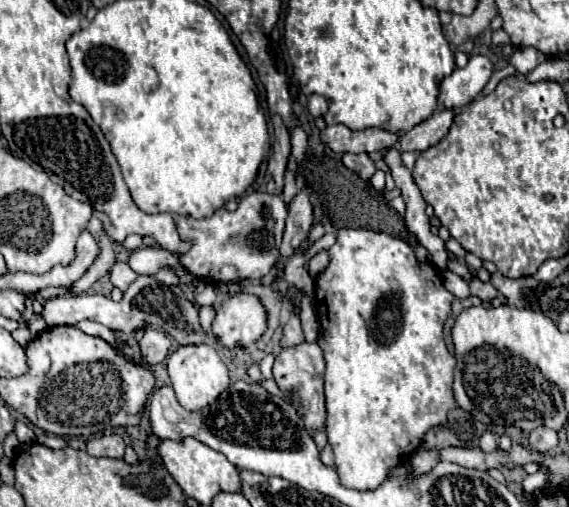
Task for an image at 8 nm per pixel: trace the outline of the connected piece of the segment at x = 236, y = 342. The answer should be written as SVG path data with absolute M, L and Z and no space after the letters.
M239 292L217 310L211 332L225 348L249 346L267 328L267 310L253 294Z

